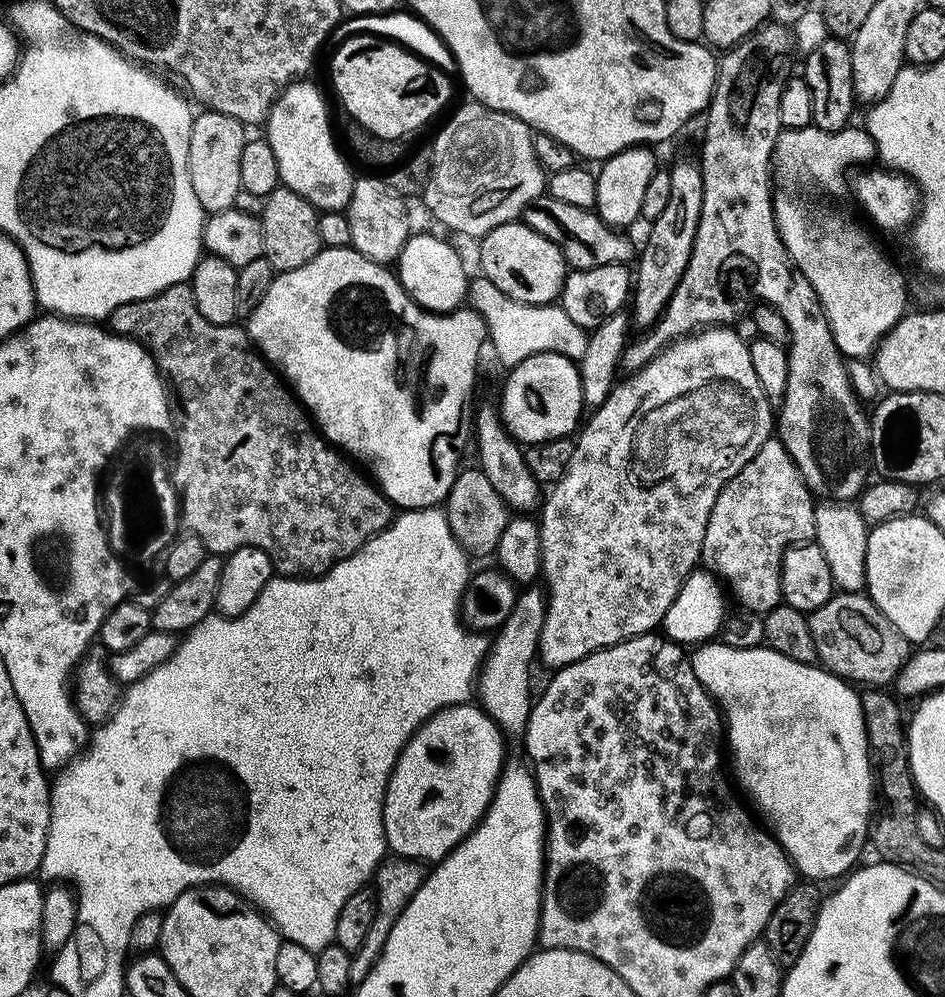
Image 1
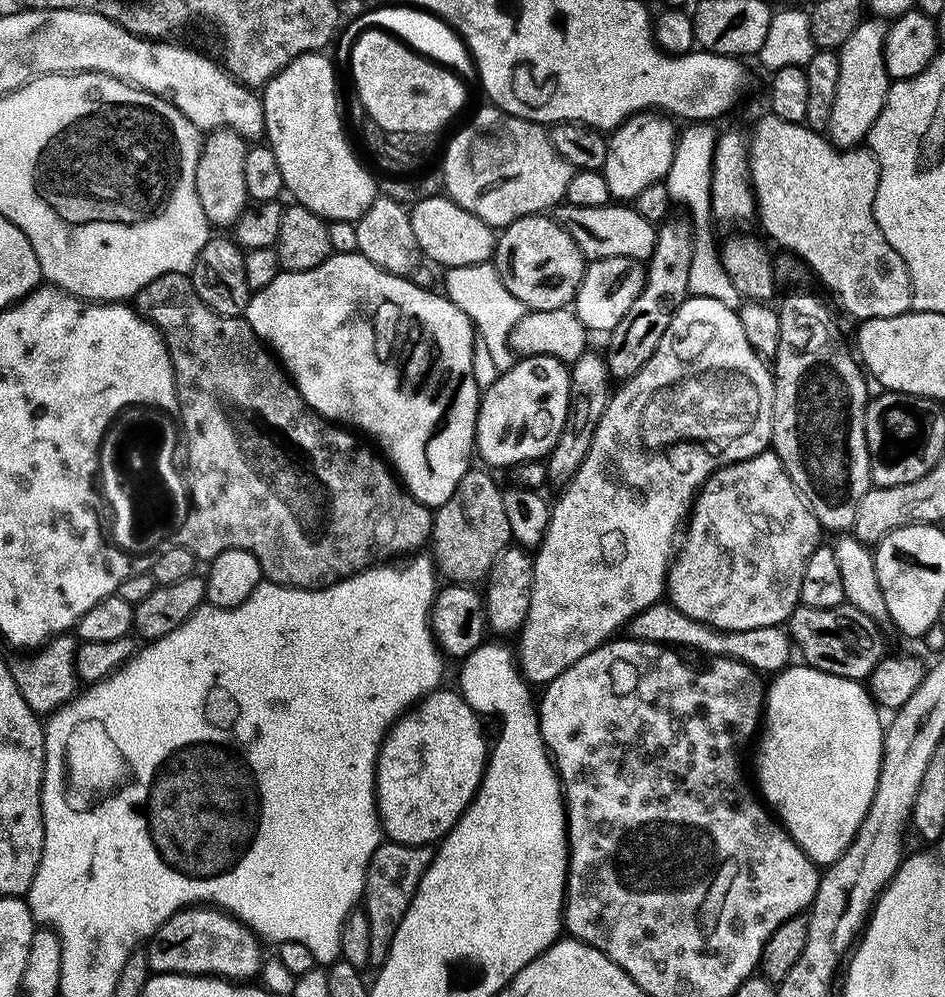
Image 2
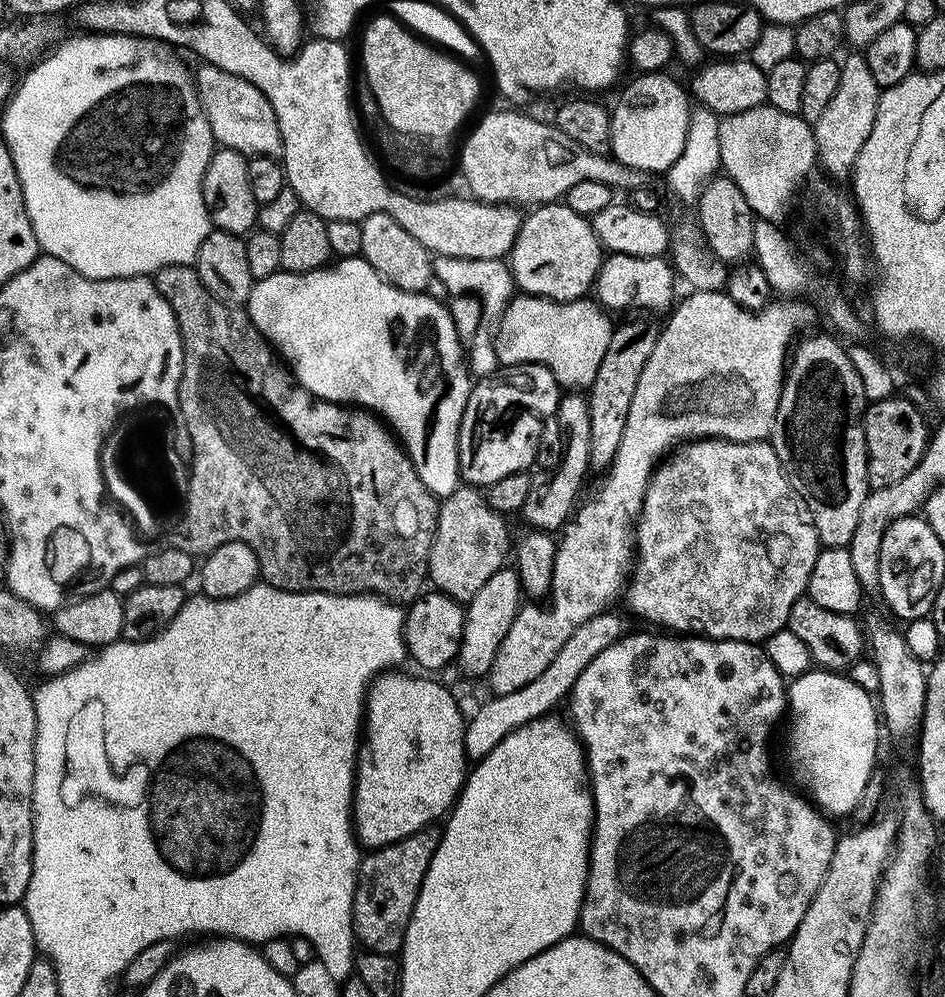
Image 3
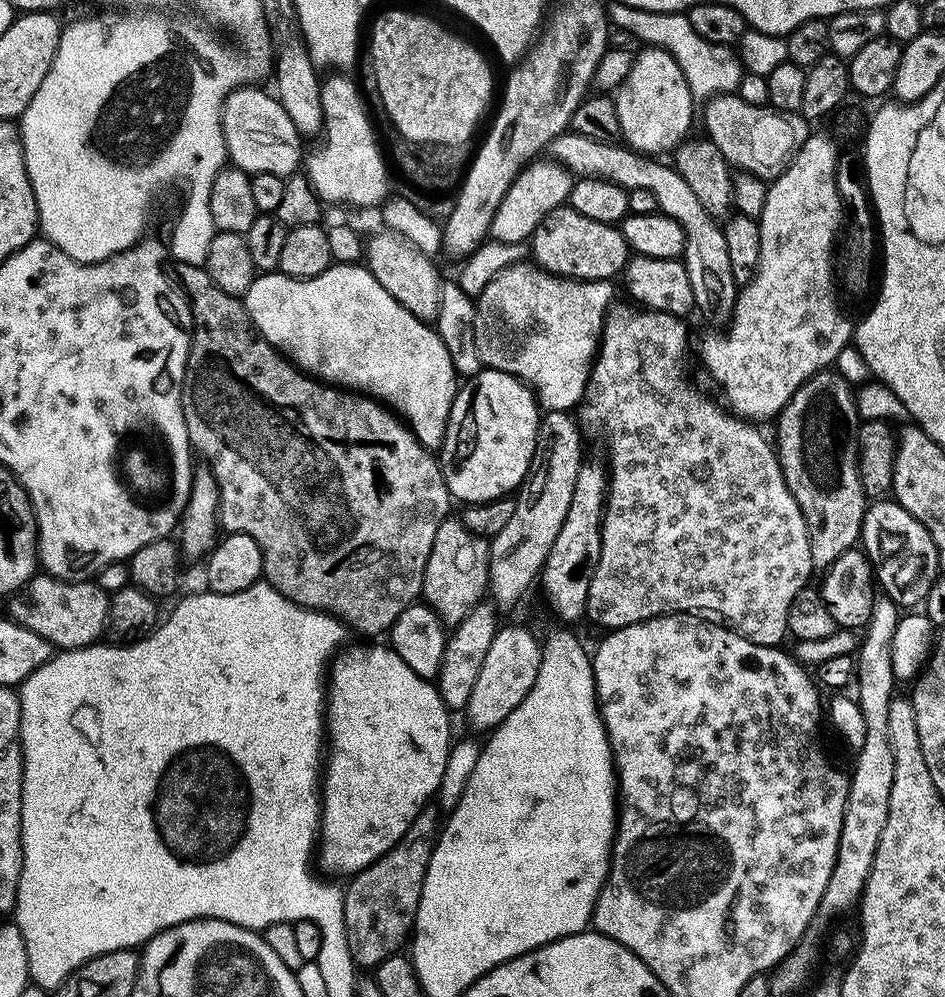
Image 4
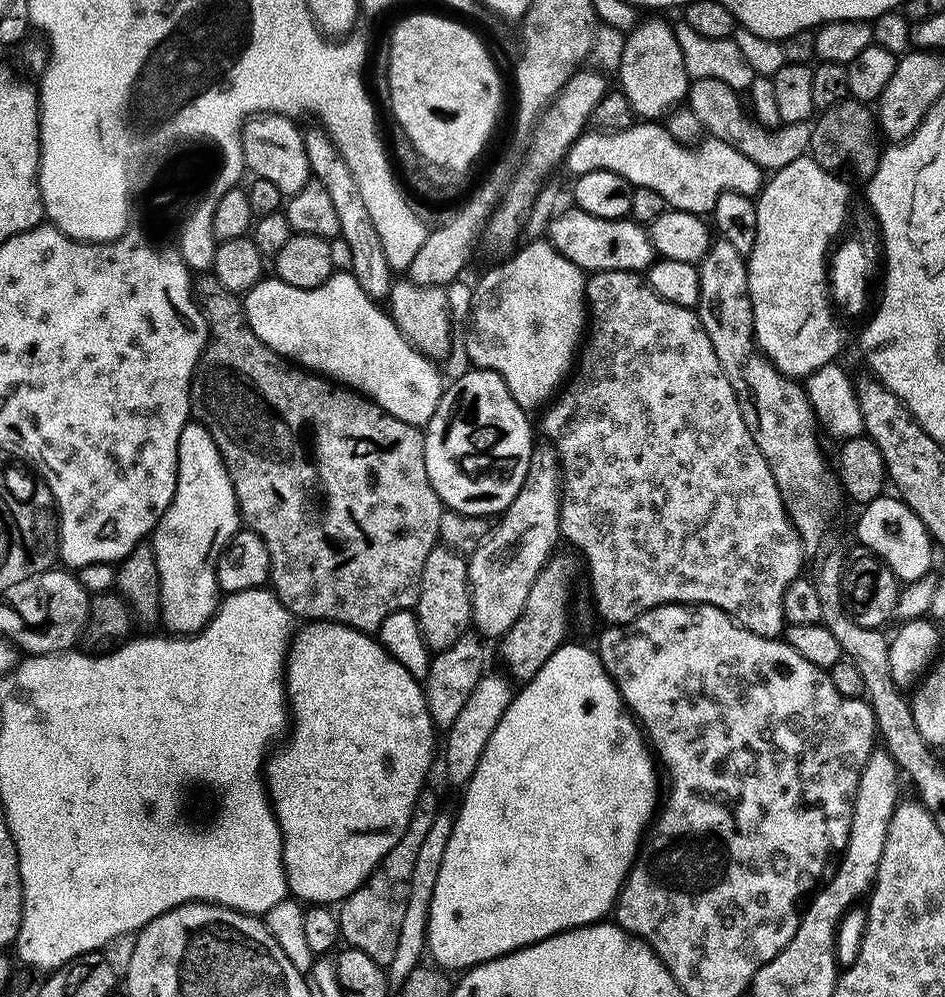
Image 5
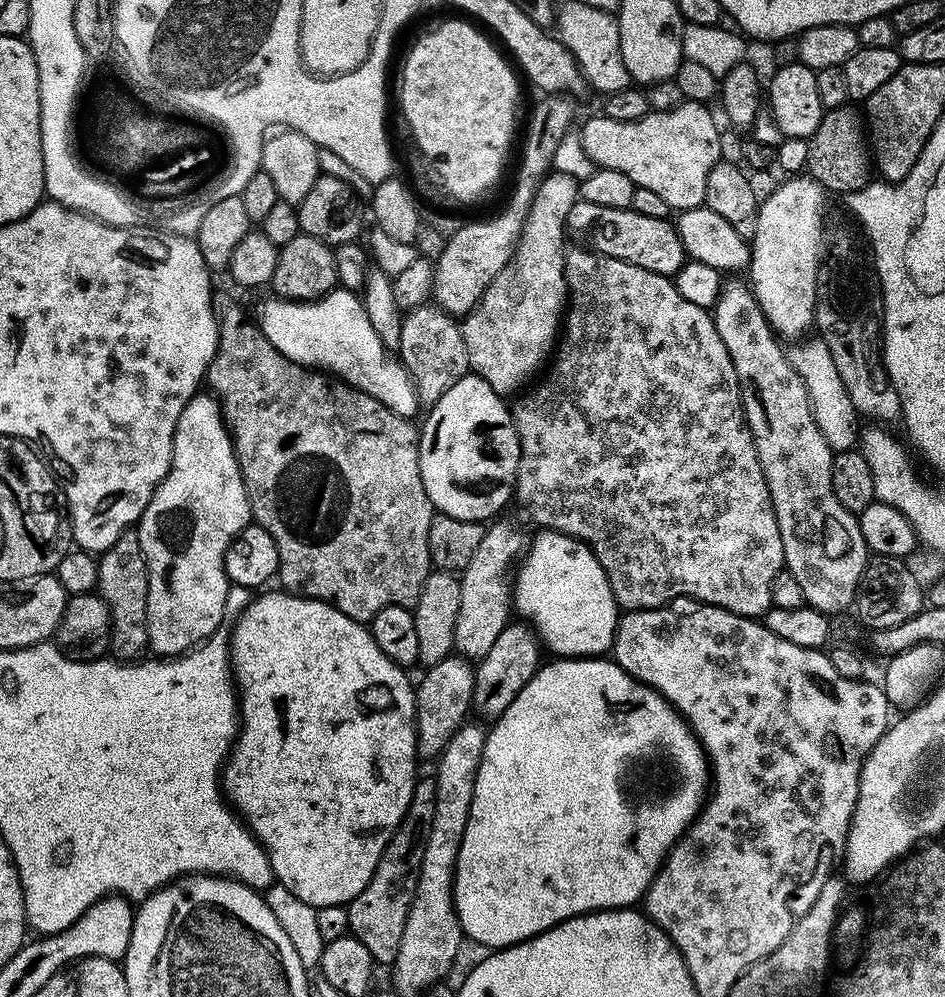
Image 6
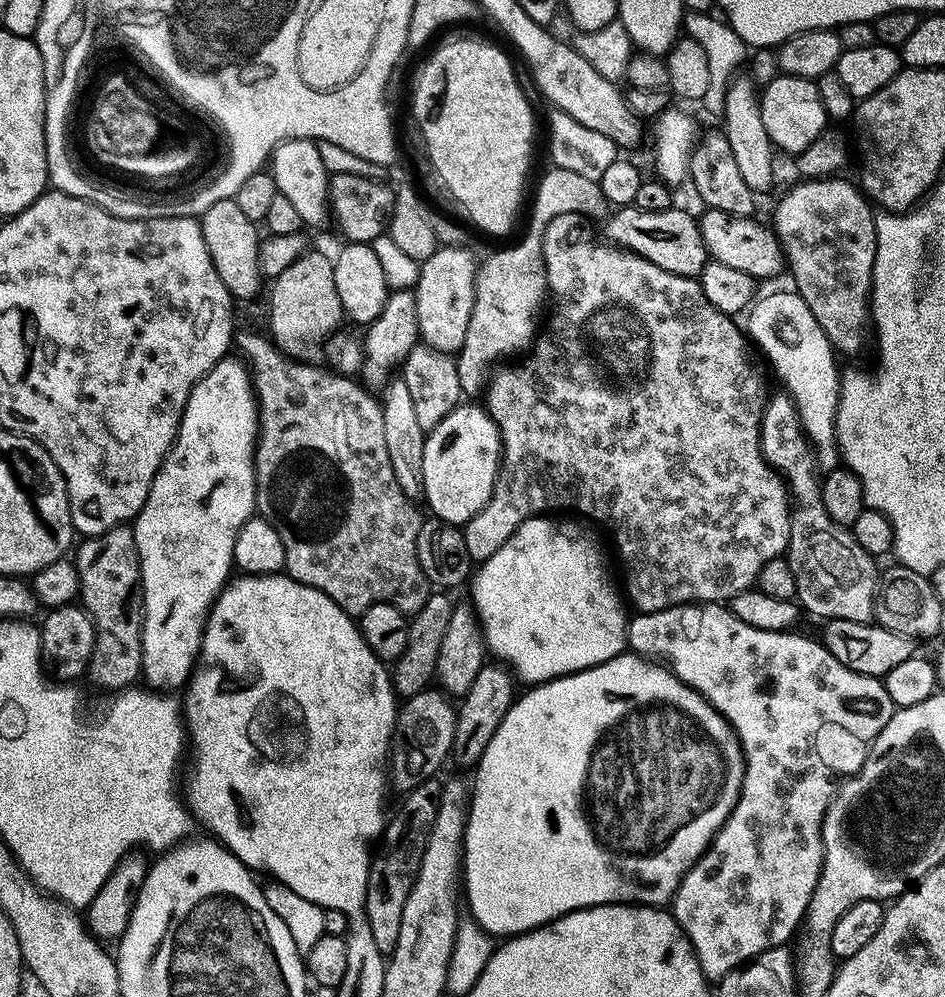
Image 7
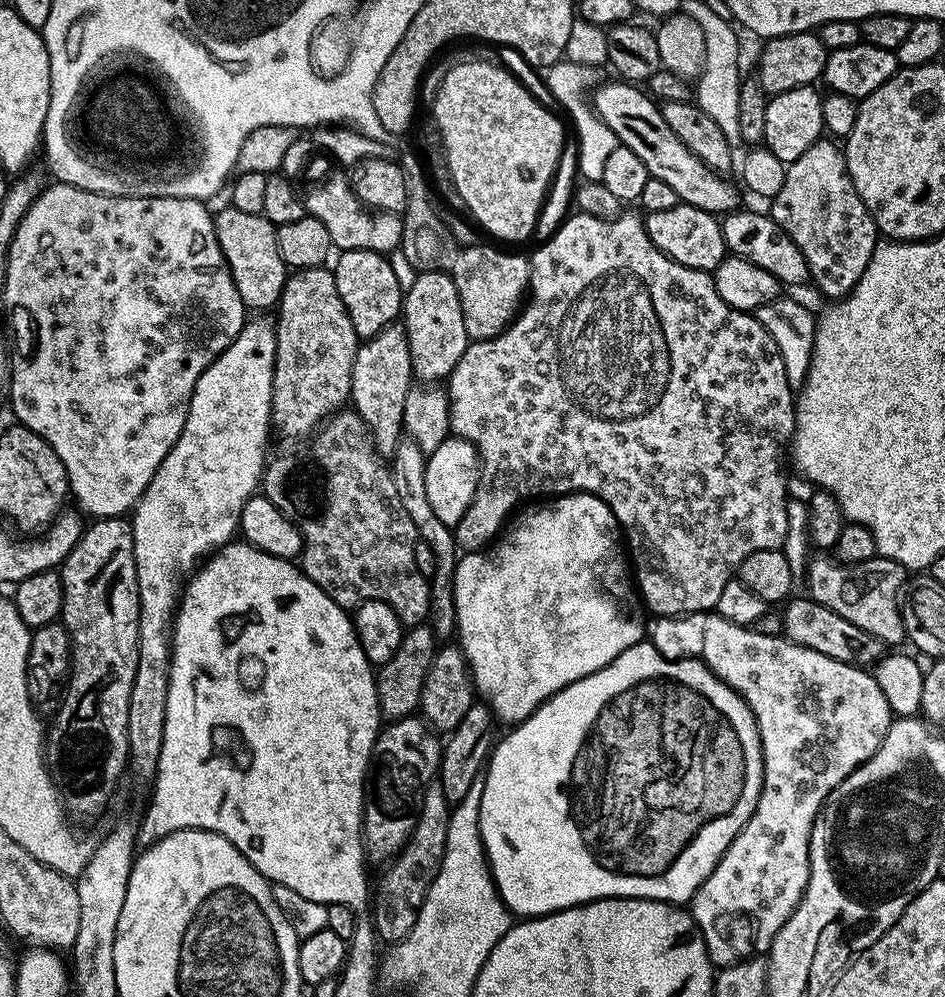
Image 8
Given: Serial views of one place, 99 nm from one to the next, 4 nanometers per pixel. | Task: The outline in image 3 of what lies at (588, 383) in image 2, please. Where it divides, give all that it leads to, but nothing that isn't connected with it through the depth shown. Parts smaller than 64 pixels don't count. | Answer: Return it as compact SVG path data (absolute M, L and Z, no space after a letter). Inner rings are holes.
M572 390L561 395L554 413L554 421L564 435L564 457L556 468L556 473L545 484L537 483L530 490L522 509L525 525L533 529L560 530L568 523L577 507L576 495L590 473L590 406L587 395Z

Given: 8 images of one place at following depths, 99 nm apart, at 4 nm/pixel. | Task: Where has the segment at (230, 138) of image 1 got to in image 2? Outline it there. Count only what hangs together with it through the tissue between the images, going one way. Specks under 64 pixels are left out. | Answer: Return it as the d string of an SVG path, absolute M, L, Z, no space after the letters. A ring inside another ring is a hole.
M217 128L203 137L196 167L196 189L209 225L235 225L237 218L249 207L246 174L242 174L249 147L249 141L229 128Z

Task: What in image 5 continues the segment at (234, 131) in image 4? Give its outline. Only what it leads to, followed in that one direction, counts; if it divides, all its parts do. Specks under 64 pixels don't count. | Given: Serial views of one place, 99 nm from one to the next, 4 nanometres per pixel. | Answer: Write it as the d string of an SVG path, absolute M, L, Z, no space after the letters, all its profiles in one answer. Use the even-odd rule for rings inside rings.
M257 114L244 121L240 133L241 148L244 151L244 162L253 177L274 182L278 190L290 197L312 176L310 162L306 158L306 146L301 129L296 129L296 122L279 114Z

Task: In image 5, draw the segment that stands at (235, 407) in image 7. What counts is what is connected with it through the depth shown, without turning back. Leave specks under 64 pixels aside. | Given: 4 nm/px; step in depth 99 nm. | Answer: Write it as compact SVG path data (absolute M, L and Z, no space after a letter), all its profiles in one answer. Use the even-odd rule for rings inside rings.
M199 422L185 424L178 438L174 498L150 533L150 547L160 579L160 619L163 627L168 627L165 629L169 633L195 634L212 621L222 596L216 581L216 560L241 528L240 507L236 501L232 479L214 438Z

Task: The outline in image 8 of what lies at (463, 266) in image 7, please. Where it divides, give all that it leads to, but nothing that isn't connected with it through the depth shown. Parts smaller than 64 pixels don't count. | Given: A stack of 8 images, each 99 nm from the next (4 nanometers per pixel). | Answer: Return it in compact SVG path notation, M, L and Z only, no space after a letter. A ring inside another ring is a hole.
M424 270L417 275L414 286L402 296L402 323L412 355L412 370L424 382L440 382L452 375L458 358L470 343L454 282L443 270Z

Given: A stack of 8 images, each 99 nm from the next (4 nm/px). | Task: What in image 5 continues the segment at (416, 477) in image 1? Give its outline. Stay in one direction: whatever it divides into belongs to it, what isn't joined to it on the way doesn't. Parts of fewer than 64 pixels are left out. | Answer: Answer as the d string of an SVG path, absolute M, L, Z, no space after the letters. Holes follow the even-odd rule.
M337 271L326 282L313 288L299 288L275 278L264 278L243 293L242 303L250 331L285 360L359 392L407 424L427 425L434 414L442 391L441 369L401 334L391 315L377 301L371 300L347 271Z

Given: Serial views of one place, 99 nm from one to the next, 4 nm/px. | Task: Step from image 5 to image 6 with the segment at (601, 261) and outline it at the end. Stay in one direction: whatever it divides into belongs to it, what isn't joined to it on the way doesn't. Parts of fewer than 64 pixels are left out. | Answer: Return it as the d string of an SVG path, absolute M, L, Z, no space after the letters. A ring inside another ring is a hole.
M580 198L570 210L566 228L569 233L588 236L592 243L589 245L600 255L642 266L642 270L650 270L654 274L675 277L686 263L684 243L671 219L645 218L631 208L607 208Z

